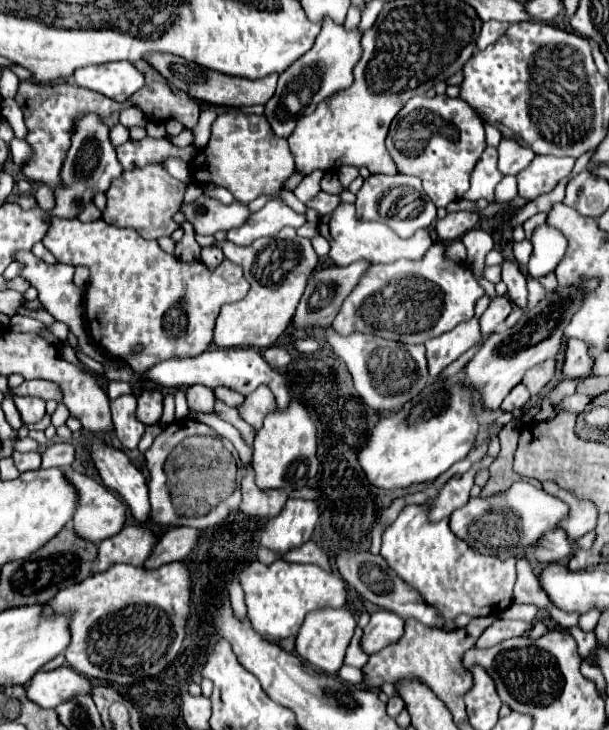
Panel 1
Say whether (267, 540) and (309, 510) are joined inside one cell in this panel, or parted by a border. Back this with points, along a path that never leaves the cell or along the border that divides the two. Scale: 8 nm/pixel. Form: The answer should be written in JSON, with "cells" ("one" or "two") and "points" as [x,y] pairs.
{"cells":"one","points":[[287,536]]}

